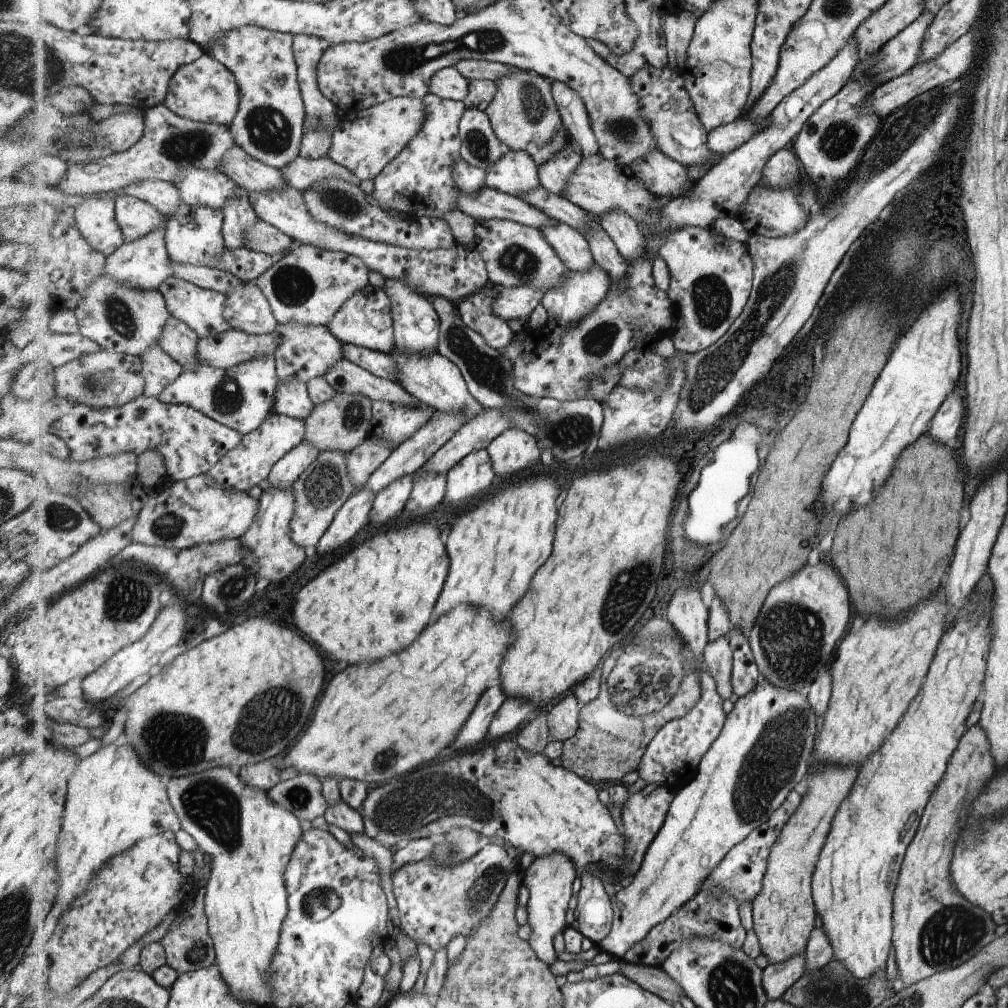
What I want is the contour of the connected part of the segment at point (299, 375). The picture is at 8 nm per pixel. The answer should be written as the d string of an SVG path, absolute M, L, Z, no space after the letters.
M278 324L279 350L275 352L276 369L279 380L301 380L309 384L313 378L325 377L345 360L345 348L327 326L307 326L307 324Z

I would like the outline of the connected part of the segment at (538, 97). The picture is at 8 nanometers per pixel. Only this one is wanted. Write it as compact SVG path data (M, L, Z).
M514 68L509 76L497 81L499 90L496 98L486 109L495 135L504 148L515 152L527 152L538 167L552 159L569 138L552 92L552 81L534 71Z

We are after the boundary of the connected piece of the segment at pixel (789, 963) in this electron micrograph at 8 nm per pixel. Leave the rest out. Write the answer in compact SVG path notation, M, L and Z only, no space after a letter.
M806 950L782 963L771 963L764 969L764 987L771 1000L782 996L799 980L806 969Z

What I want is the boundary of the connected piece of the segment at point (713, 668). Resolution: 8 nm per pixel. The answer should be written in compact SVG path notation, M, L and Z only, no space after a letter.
M720 636L710 641L703 658L707 672L718 681L718 691L724 699L733 696L732 670L734 667L734 650L731 648L730 637Z

